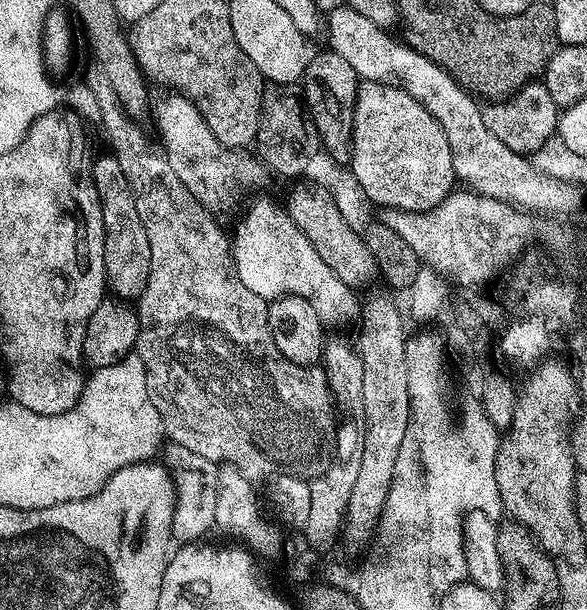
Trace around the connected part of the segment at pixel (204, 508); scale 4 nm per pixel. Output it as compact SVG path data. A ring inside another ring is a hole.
M168 443L162 449L161 460L165 470L170 475L174 490L170 537L179 544L191 544L200 541L201 536L205 535L211 528L214 529L217 521L215 498L218 496L218 463L188 451L183 445L173 443Z

